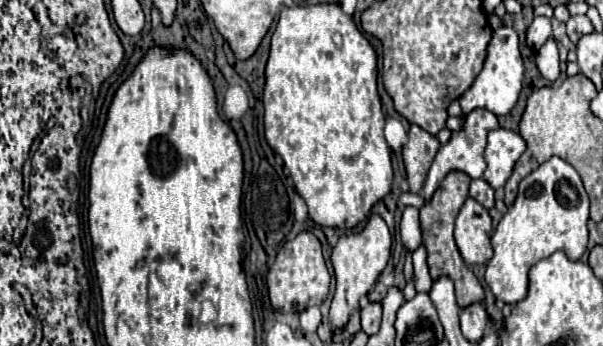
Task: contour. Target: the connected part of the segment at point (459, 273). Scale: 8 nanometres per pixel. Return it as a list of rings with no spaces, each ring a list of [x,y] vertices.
[[[453,171],[449,173],[437,193],[431,197],[431,201],[425,205],[425,209],[419,211],[419,221],[421,221],[421,229],[423,229],[423,241],[427,245],[427,261],[429,261],[429,269],[431,269],[431,277],[439,277],[439,275],[447,275],[453,283],[455,283],[455,293],[457,293],[457,303],[459,307],[467,307],[471,303],[483,303],[483,287],[477,281],[475,273],[465,265],[455,239],[453,239],[453,229],[455,229],[455,217],[465,201],[465,197],[469,195],[469,183],[471,177],[467,173],[461,171]]]

